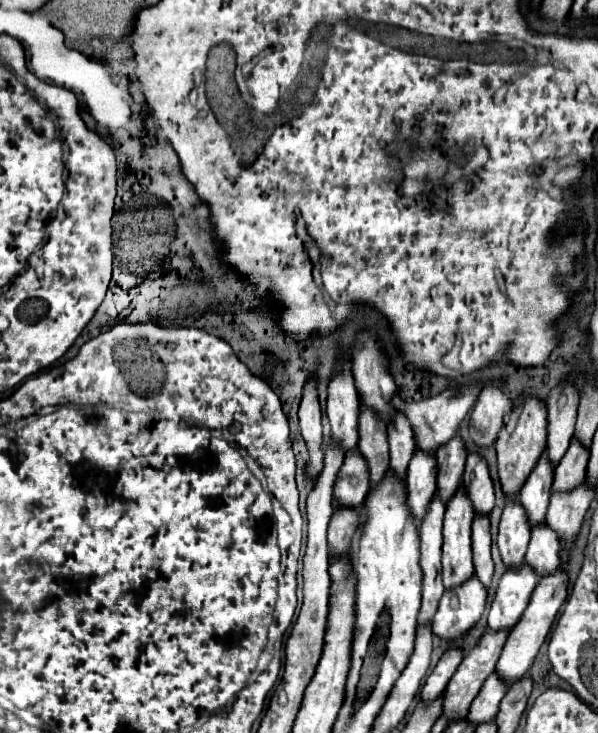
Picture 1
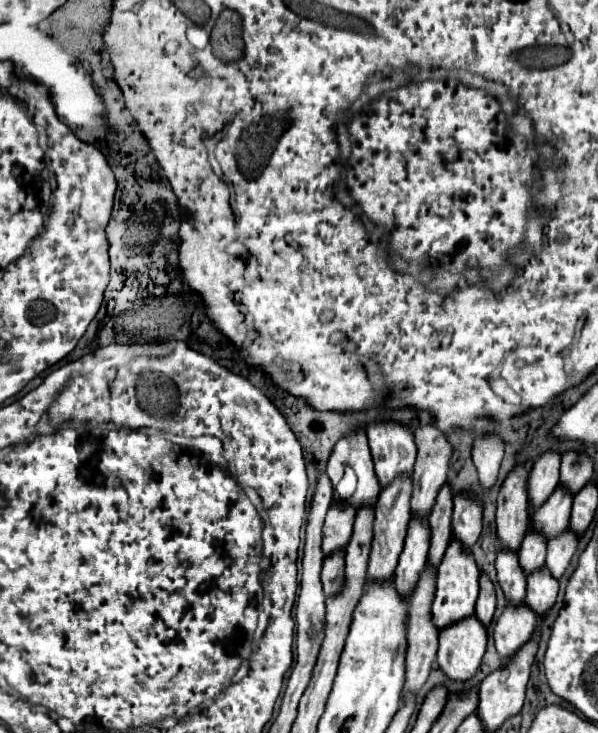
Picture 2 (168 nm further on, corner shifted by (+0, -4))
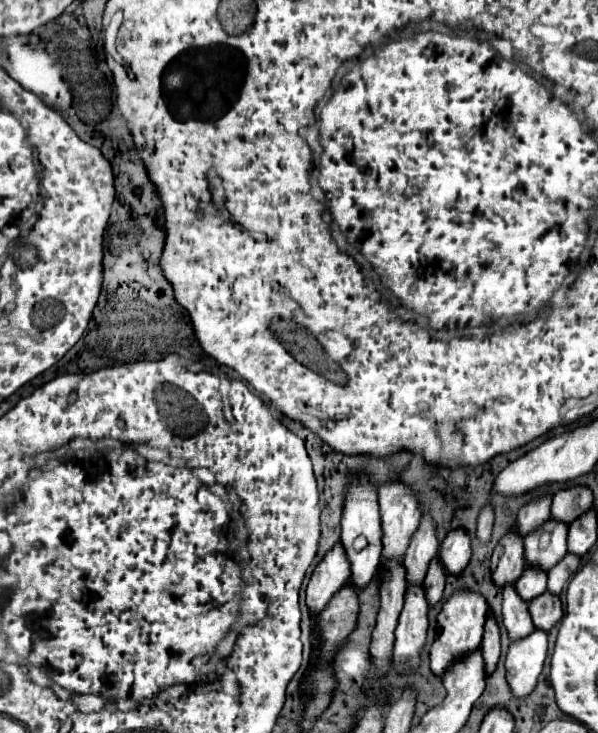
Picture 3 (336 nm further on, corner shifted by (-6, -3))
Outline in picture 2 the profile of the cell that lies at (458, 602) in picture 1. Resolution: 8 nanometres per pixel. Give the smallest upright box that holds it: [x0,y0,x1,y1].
[438,618,486,682]

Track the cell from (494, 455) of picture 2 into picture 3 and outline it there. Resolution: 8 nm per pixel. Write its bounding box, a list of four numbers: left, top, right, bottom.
[476,505,494,543]

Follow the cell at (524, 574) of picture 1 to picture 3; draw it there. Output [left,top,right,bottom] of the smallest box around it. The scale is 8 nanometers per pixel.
[506,629,548,697]

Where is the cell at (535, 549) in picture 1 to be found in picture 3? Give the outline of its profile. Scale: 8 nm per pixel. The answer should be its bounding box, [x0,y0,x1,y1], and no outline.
[530,593,562,631]

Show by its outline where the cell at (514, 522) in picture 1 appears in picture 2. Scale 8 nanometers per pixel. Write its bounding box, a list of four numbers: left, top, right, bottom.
[496,550,526,606]

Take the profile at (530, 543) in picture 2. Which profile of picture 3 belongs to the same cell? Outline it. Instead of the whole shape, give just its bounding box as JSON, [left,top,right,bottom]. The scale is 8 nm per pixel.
[516,565,546,601]

